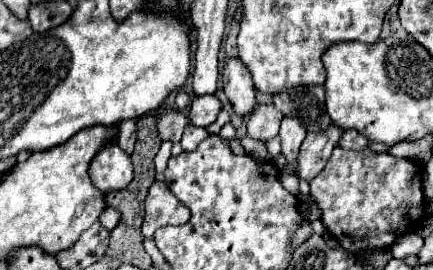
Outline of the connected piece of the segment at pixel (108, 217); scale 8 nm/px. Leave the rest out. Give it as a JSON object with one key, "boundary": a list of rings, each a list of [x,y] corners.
{"boundary":[[[106,208],[98,220],[100,220],[100,224],[104,224],[104,228],[108,232],[112,232],[112,228],[116,228],[116,224],[120,220],[120,212],[116,208]]]}

